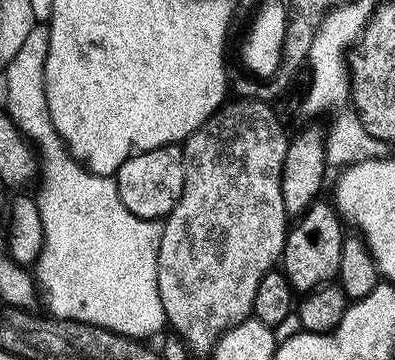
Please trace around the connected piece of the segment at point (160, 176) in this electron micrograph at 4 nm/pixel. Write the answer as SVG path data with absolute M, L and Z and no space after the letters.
M164 145L158 149L136 153L127 158L115 174L117 194L123 207L127 207L127 211L131 211L136 217L148 221L157 221L169 216L179 195L183 195L184 182L185 163L182 150L177 145Z

